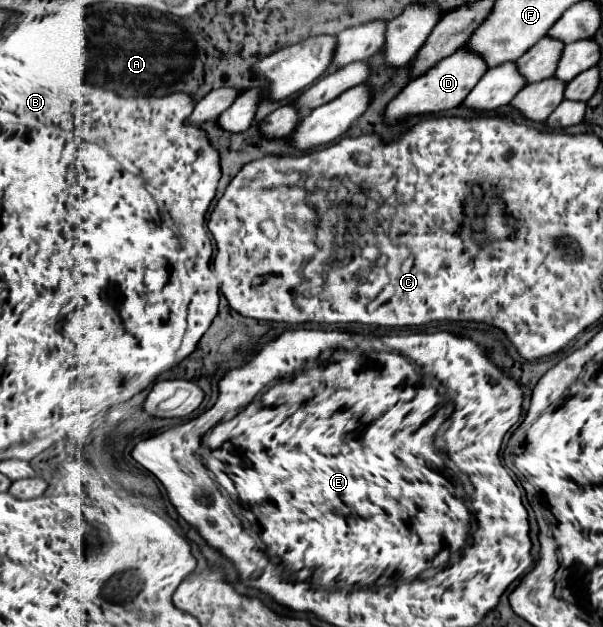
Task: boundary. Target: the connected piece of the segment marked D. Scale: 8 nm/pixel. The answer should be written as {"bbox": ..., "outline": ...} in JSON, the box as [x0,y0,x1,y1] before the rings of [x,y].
{"bbox":[385,47,487,123],"outline":[[[461,47],[453,55],[441,59],[427,73],[409,81],[407,87],[389,103],[385,119],[395,123],[399,119],[405,119],[405,117],[417,115],[417,113],[439,113],[439,111],[453,109],[469,95],[469,91],[477,85],[477,81],[485,75],[485,71],[487,71],[487,61],[483,59],[483,55],[479,55],[477,51],[473,51],[469,47]]]}

